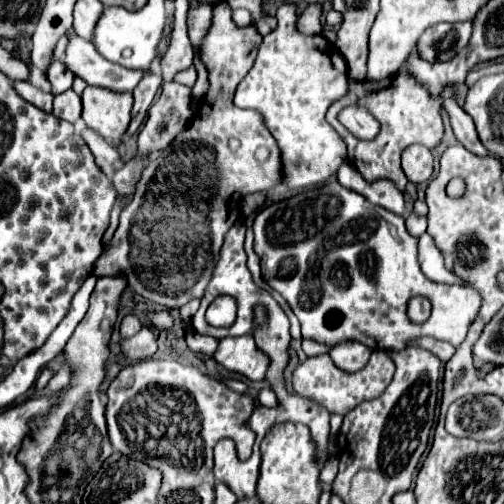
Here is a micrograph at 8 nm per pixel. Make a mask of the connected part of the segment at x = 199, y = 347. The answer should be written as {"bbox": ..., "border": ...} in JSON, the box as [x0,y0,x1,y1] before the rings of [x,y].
{"bbox":[185,328,219,354],"border":[[[192,328],[188,329],[185,340],[187,346],[191,348],[191,351],[194,353],[202,352],[213,354],[219,345],[219,340],[210,336],[200,335]]]}

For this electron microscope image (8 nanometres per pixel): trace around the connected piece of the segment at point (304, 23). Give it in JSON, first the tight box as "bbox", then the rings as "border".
{"bbox":[298,5,322,35],"border":[[[308,5],[306,11],[300,15],[298,19],[298,29],[302,33],[308,33],[308,35],[316,35],[320,33],[322,25],[320,25],[320,19],[322,19],[322,5]]]}

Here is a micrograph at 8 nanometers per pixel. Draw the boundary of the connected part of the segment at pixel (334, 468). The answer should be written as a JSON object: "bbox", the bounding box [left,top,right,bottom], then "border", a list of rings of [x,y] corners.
{"bbox":[320,455,338,483],"border":[[[332,455],[332,457],[326,461],[326,465],[324,465],[322,473],[320,473],[320,481],[324,481],[324,483],[332,483],[334,477],[336,477],[336,473],[338,473],[338,457]]]}

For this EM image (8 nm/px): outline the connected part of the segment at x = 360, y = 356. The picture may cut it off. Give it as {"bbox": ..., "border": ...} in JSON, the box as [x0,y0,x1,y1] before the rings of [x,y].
{"bbox":[330,343,372,373],"border":[[[342,343],[338,347],[334,347],[330,351],[330,357],[332,361],[342,369],[342,371],[350,371],[350,373],[356,373],[360,371],[368,359],[372,355],[372,349],[360,345],[360,343]]]}

